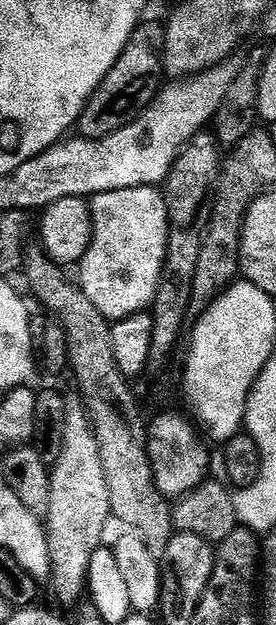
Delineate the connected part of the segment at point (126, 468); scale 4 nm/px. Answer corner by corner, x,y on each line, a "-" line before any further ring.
34,245
27,250
24,276
30,282
34,295
50,311
58,314
57,322
66,331
70,350
70,367
78,374
80,382
86,386
84,402
93,424
96,441
99,442
100,458
104,463
104,474
108,481
111,498
111,516
123,523
123,528
139,535
154,556
161,557
168,549
170,538
176,534
172,503
163,495
154,480
150,454
142,439
134,436
132,428
126,424
121,410
102,399
98,392
98,375
114,375
114,354
112,353
111,320
103,317
100,309
88,301
77,282
66,280
67,272
52,262
41,246

